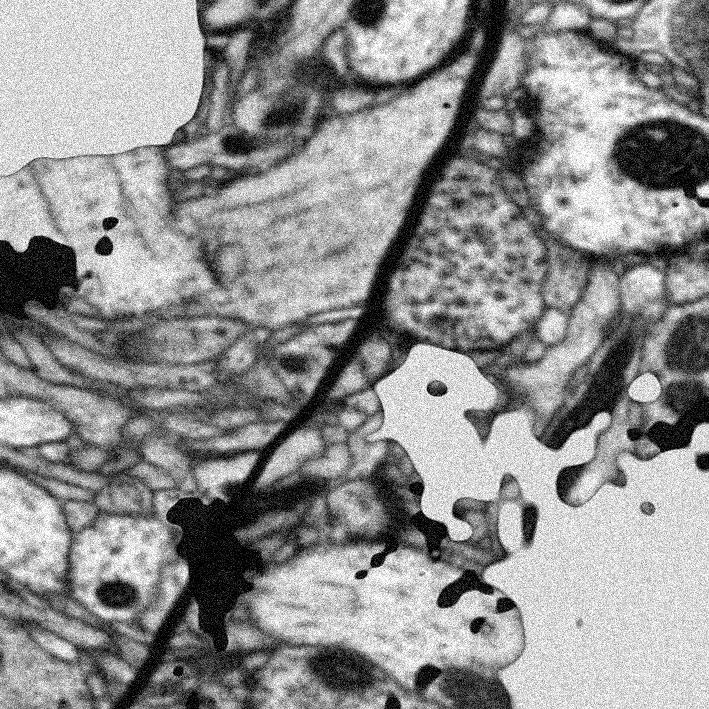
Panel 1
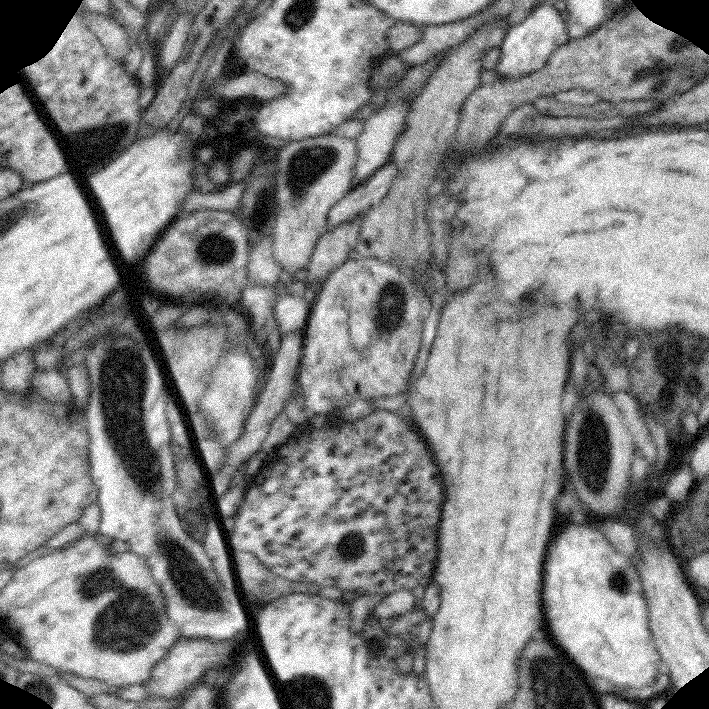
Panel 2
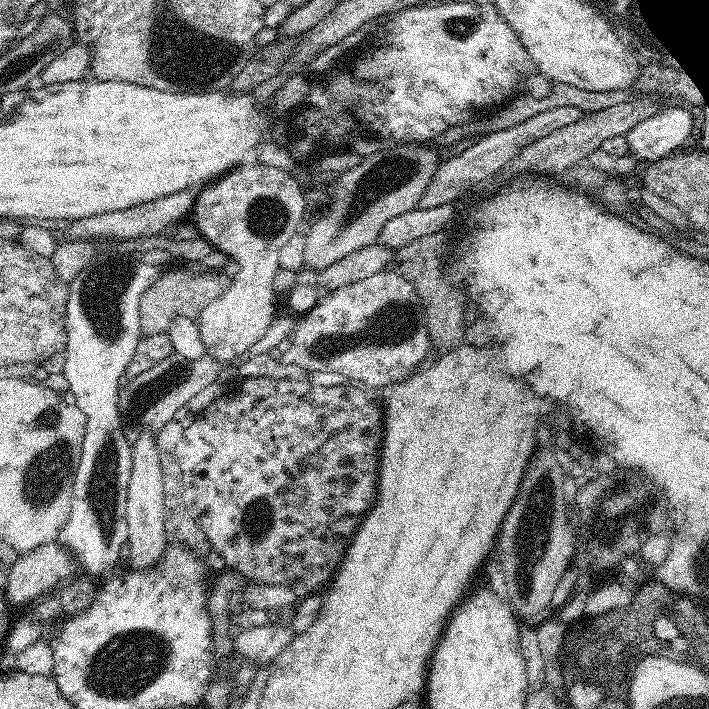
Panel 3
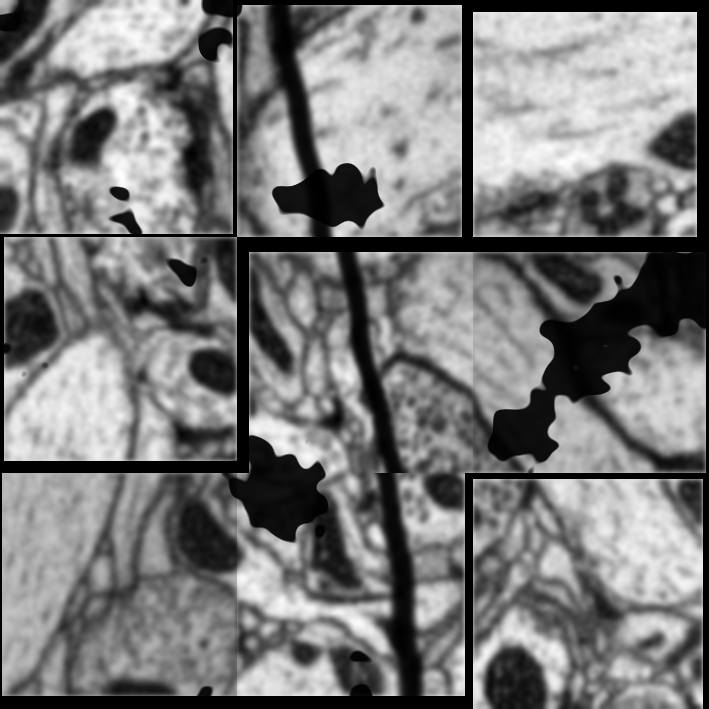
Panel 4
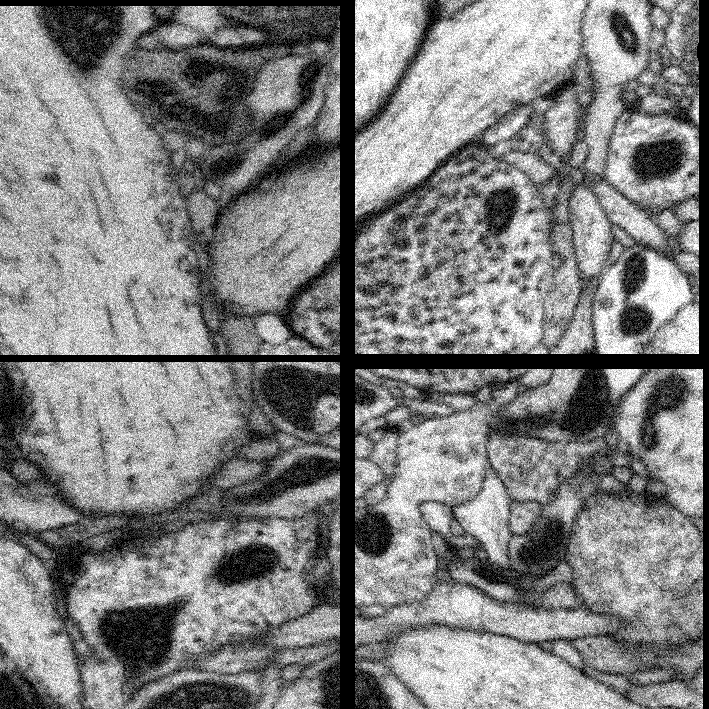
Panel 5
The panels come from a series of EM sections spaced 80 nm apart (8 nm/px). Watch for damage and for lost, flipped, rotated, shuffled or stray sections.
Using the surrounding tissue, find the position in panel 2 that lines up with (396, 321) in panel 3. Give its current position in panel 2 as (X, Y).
(381, 306)

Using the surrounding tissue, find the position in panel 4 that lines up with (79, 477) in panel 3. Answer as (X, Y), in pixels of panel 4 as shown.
(388, 654)

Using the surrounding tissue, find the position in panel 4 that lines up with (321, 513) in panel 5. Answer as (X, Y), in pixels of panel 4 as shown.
(217, 331)

